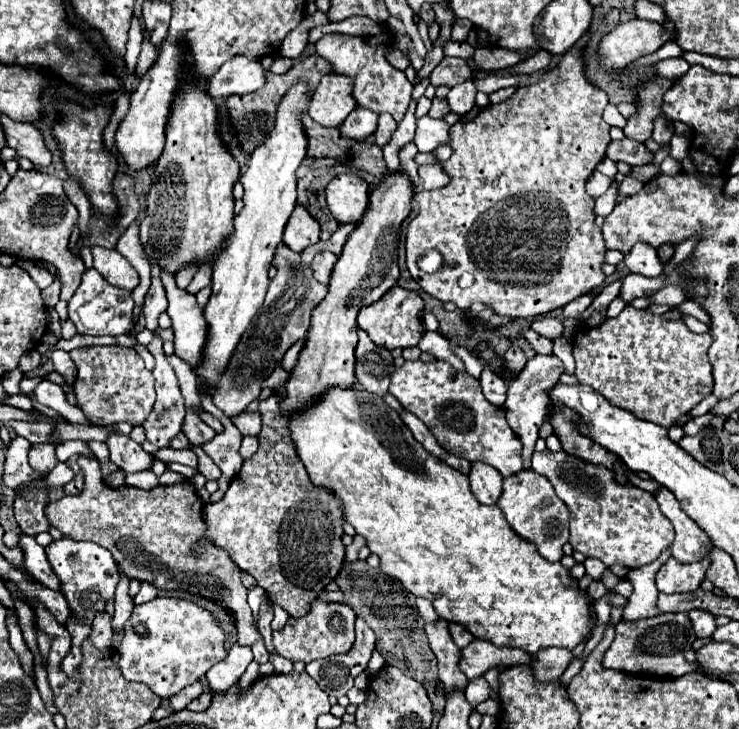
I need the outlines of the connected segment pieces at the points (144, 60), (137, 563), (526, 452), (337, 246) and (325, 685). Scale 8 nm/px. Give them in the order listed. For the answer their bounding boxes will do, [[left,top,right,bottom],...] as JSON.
[[135,33,159,79],[47,455,261,646],[503,355,565,467],[301,225,355,263],[305,617,375,697]]

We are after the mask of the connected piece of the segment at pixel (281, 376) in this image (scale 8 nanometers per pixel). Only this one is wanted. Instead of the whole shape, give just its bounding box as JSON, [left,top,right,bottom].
[263,367,287,391]

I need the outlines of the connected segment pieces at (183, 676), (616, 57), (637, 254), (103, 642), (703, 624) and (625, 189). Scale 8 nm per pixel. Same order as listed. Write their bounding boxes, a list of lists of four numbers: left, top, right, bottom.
[[119,597,227,699],[601,19,677,67],[625,243,663,277],[89,611,113,649],[689,609,717,637],[619,177,643,195]]

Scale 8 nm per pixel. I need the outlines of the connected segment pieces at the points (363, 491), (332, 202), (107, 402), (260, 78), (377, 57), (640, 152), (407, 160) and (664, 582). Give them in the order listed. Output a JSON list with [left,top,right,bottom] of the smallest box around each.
[[291,389,595,653],[325,175,370,223],[71,347,155,425],[209,55,265,99],[315,29,413,123],[607,139,653,167],[399,143,419,189],[655,557,711,595]]

